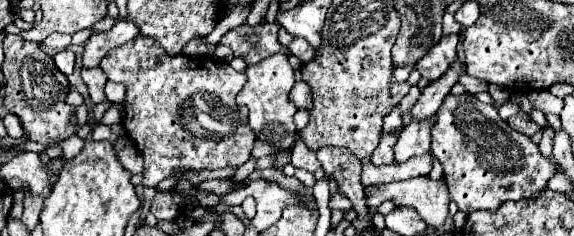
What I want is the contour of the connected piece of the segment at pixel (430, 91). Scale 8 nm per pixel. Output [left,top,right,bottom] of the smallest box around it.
[408,60,464,120]

